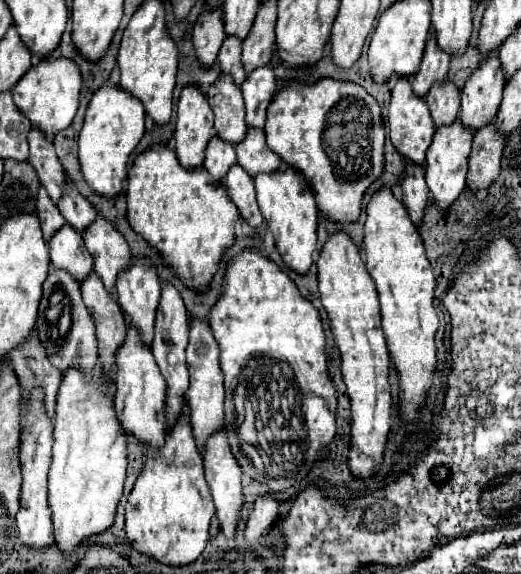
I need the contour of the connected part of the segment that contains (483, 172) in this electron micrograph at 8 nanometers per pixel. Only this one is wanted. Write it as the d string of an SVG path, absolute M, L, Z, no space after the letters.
M494 124L474 134L474 144L468 162L468 188L478 200L488 196L488 188L500 174L500 158L504 150L504 138L500 138Z

